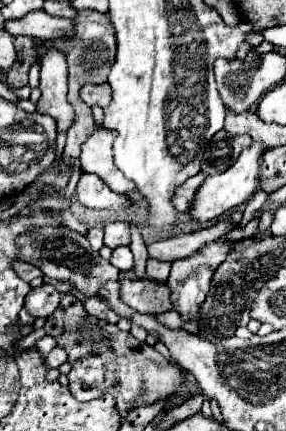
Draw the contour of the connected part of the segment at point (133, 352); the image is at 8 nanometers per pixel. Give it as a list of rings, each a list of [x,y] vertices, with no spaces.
[[[71,294],[61,298],[59,308],[45,324],[45,332],[69,354],[69,362],[73,366],[69,372],[69,390],[77,400],[87,402],[103,394],[111,394],[117,400],[117,410],[125,414],[141,404],[167,400],[185,384],[185,374],[177,364],[165,360],[155,348],[141,344],[129,332],[121,332],[115,324],[101,324],[91,318],[83,304]]]

